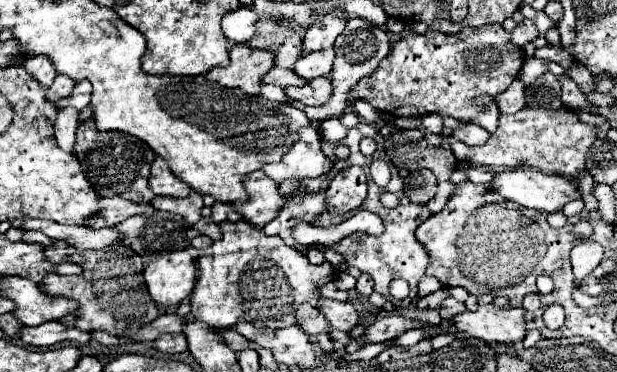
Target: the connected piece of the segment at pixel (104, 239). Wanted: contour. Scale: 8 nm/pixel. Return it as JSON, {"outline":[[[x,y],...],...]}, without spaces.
{"outline":[[[27,220],[23,230],[39,230],[53,240],[65,240],[69,246],[77,250],[97,250],[105,246],[119,244],[123,236],[115,228],[83,228],[83,226],[63,226],[53,220]]]}

